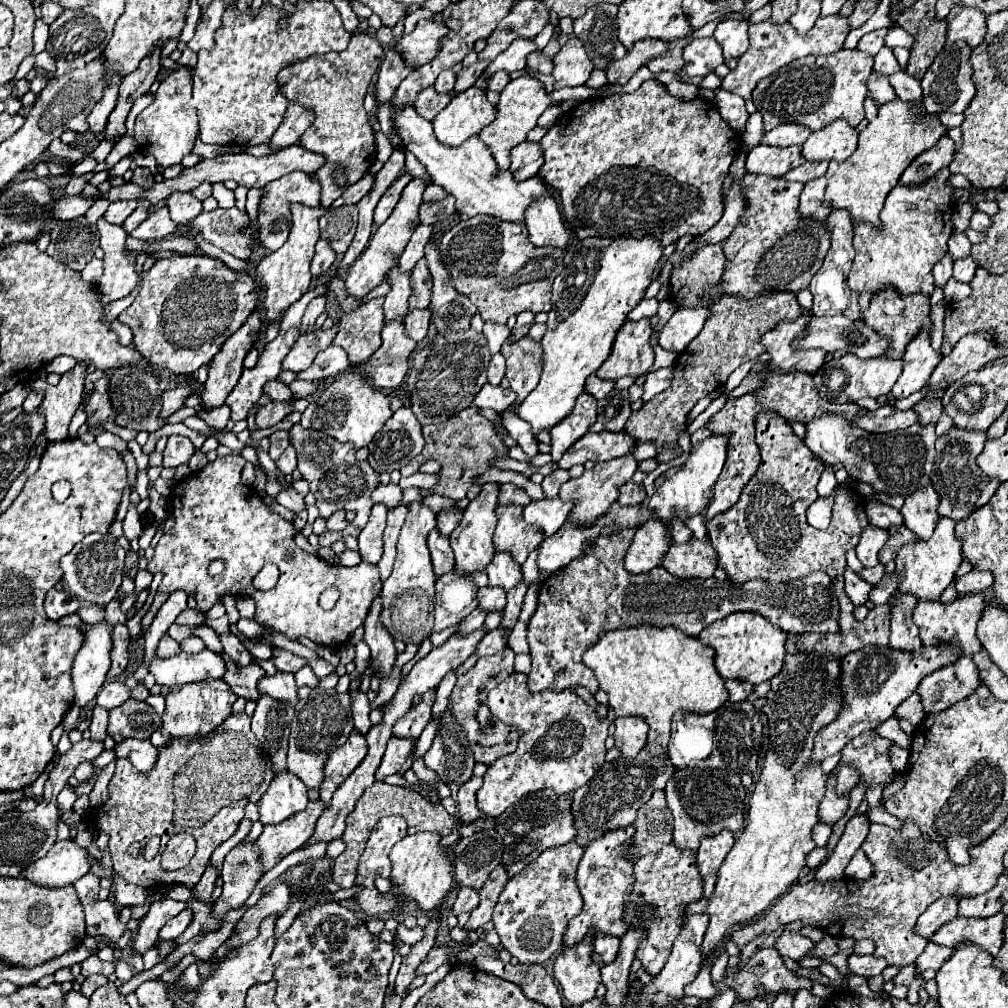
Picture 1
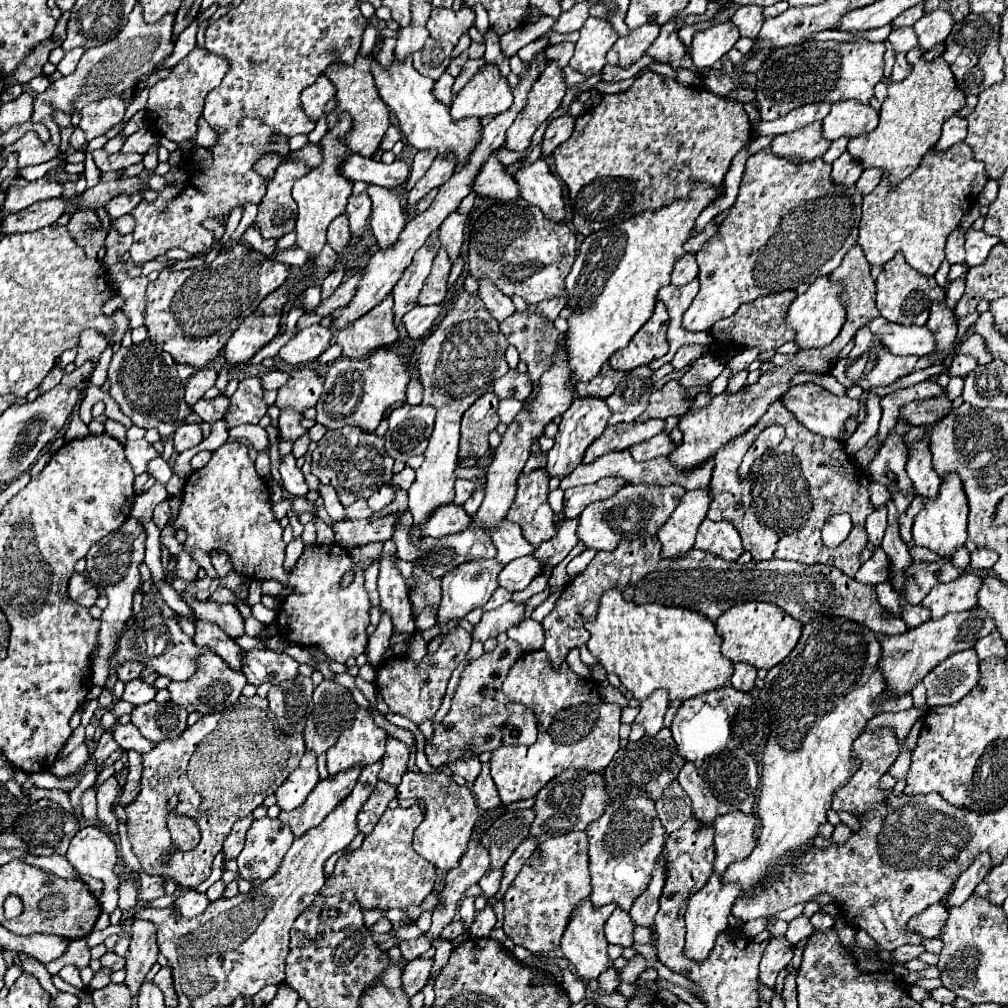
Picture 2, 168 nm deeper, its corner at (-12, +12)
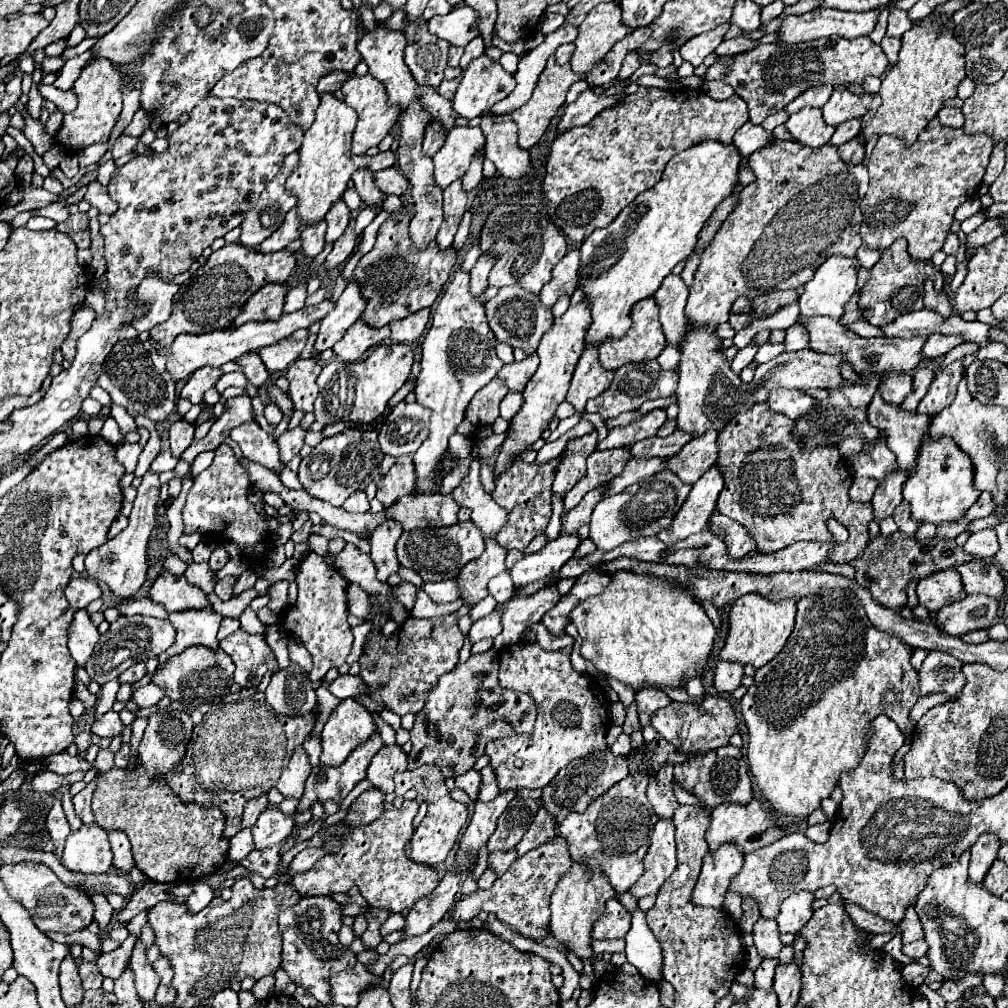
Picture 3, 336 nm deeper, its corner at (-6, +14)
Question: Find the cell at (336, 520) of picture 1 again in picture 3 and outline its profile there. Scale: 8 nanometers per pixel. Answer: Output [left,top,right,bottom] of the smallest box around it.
[343,491,369,513]

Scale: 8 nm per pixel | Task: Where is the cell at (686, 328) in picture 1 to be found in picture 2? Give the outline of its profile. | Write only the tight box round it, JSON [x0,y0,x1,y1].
[683,147,863,331]

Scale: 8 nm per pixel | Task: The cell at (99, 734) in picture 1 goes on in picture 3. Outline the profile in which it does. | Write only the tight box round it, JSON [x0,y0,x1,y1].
[73,771,99,823]

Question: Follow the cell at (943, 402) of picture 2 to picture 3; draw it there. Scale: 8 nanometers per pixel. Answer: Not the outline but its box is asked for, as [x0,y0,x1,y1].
[917,361,963,417]

